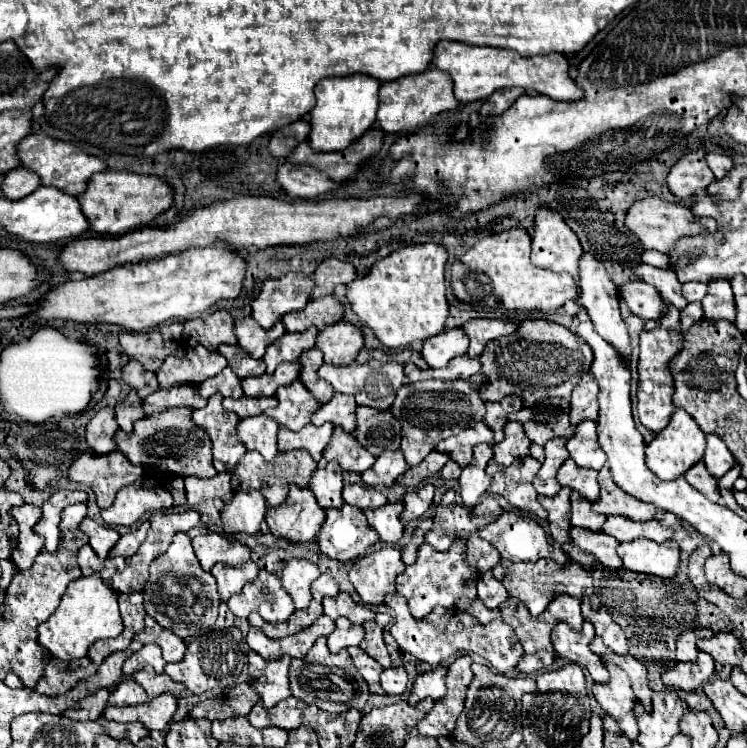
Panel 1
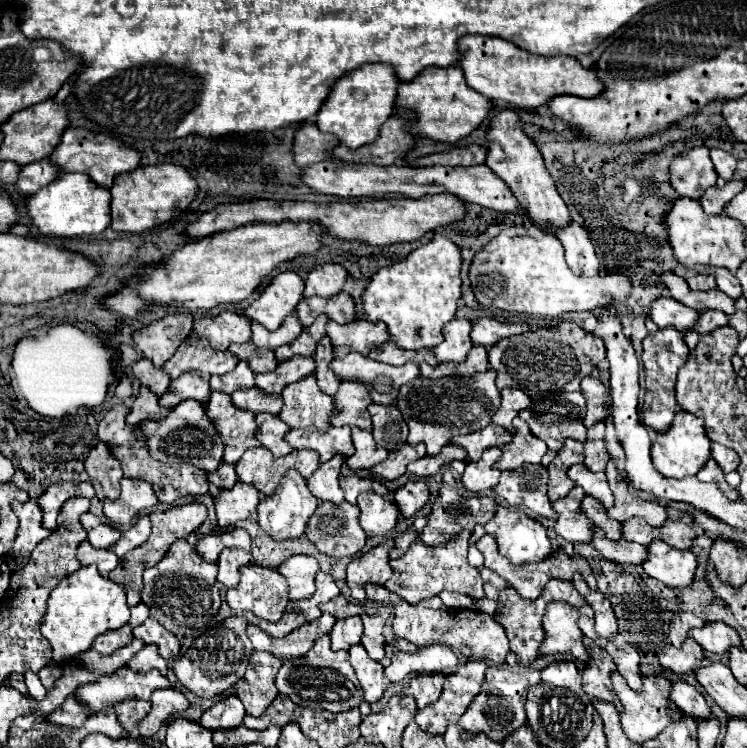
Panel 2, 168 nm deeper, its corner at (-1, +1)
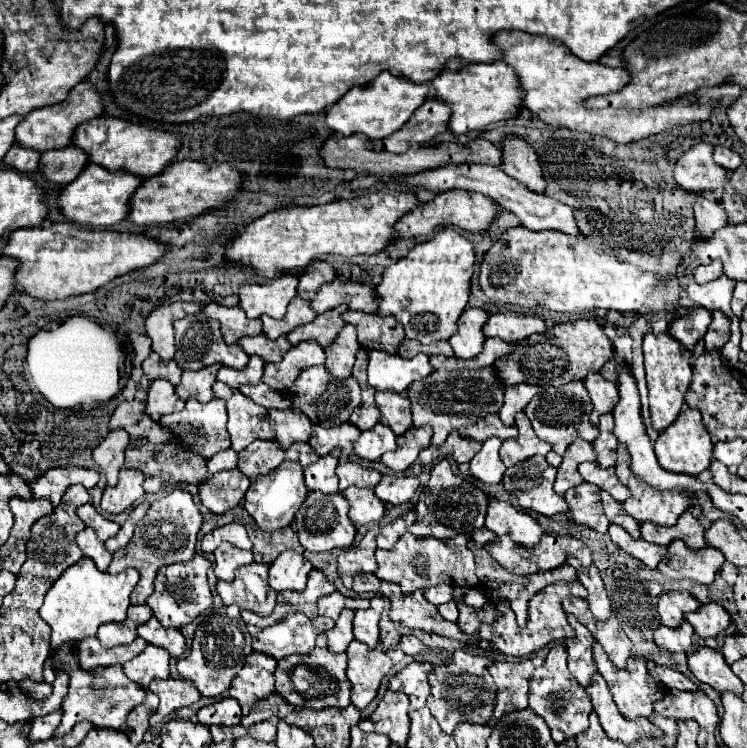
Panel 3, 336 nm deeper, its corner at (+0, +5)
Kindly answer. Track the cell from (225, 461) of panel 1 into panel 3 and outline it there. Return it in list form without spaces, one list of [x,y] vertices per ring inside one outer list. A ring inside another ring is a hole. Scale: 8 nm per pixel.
[[[217,382],[213,386],[213,392],[215,398],[227,402],[227,430],[231,436],[231,448],[235,452],[241,452],[257,438],[273,440],[273,432],[267,420],[267,408],[255,404],[253,400],[247,400],[247,396],[243,396],[239,390],[229,388],[223,382]]]

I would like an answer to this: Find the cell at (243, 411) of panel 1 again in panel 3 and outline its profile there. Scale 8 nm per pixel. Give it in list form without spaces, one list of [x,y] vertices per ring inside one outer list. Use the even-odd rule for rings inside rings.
[[[255,384],[255,386],[241,386],[241,394],[251,398],[255,404],[261,404],[265,408],[291,408],[291,398],[283,392],[277,392],[273,388],[267,388],[267,384]]]

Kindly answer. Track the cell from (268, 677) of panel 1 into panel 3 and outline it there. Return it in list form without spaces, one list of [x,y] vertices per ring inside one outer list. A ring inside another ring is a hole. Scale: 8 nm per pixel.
[[[251,652],[245,658],[243,668],[235,676],[229,688],[229,696],[235,698],[243,714],[251,712],[253,704],[257,700],[267,698],[269,694],[275,692],[273,688],[273,672],[277,668],[277,660],[273,656],[263,656],[261,652]]]

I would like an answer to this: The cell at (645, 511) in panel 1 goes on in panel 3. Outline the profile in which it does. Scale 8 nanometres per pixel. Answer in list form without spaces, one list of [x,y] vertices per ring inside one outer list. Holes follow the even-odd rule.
[[[625,446],[617,448],[615,472],[619,476],[619,482],[627,484],[627,488],[631,490],[631,496],[621,506],[637,522],[649,520],[653,524],[675,526],[677,518],[689,506],[689,500],[687,500],[687,496],[681,494],[681,490],[669,490],[669,492],[663,490],[661,492],[661,490],[639,484],[629,470],[629,456],[627,456]]]

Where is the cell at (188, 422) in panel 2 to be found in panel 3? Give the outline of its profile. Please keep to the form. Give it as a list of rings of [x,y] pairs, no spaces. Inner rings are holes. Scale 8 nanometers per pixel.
[[[195,398],[187,400],[185,402],[185,408],[181,412],[173,412],[173,414],[167,414],[167,416],[161,416],[159,418],[159,424],[167,430],[175,430],[177,428],[177,438],[179,438],[179,446],[183,450],[191,450],[203,458],[211,458],[213,454],[221,452],[221,450],[227,450],[231,446],[229,442],[229,434],[227,434],[227,412],[225,412],[225,404],[223,400],[217,400],[213,398],[211,402],[199,402]]]

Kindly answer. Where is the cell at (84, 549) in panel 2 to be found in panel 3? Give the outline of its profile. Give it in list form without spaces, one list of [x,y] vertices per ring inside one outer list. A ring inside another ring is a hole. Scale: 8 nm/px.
[[[85,528],[83,532],[79,532],[77,538],[75,538],[75,542],[79,544],[83,556],[91,558],[97,564],[99,570],[107,570],[109,568],[113,556],[111,556],[111,552],[107,552],[107,548],[103,546],[103,542],[95,536],[95,532],[91,528]]]

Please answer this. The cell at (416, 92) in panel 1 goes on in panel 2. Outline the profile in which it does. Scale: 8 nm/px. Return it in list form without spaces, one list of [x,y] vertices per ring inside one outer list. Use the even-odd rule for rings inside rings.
[[[458,64],[446,66],[446,68],[428,66],[412,82],[400,84],[398,108],[414,110],[418,114],[418,120],[408,126],[408,130],[412,134],[426,136],[426,138],[432,138],[438,142],[456,144],[458,140],[470,136],[470,132],[474,132],[480,126],[480,122],[484,122],[484,118],[494,108],[494,100],[482,96],[480,92],[474,92],[466,84],[464,72]]]

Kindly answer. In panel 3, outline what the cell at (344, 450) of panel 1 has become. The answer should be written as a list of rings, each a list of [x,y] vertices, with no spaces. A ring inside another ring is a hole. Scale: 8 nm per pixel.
[[[383,422],[373,426],[371,430],[361,432],[353,444],[353,452],[363,460],[379,460],[385,452],[391,452],[395,448],[395,434]]]

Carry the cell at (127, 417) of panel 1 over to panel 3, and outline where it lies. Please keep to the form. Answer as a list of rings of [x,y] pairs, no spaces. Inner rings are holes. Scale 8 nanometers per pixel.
[[[153,380],[147,392],[145,400],[145,412],[157,420],[163,414],[171,414],[175,410],[181,410],[185,402],[175,394],[175,386],[167,380]]]

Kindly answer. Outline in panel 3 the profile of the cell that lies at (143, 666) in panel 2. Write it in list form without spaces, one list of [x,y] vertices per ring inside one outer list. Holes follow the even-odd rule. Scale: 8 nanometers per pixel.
[[[147,644],[147,648],[139,656],[123,666],[123,670],[133,682],[147,688],[153,678],[169,678],[169,652],[159,646]]]

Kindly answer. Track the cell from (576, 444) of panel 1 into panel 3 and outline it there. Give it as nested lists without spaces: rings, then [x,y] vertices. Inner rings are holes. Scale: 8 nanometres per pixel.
[[[603,414],[599,420],[599,436],[593,440],[595,454],[597,454],[597,464],[603,468],[609,468],[615,464],[615,452],[619,442],[613,436],[613,416]]]

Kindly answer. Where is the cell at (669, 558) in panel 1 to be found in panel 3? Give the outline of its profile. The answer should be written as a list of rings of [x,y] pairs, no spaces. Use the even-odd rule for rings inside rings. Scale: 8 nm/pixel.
[[[673,540],[667,546],[667,560],[657,570],[673,580],[687,578],[699,584],[711,584],[723,562],[723,554],[711,546],[691,550],[681,540]]]

